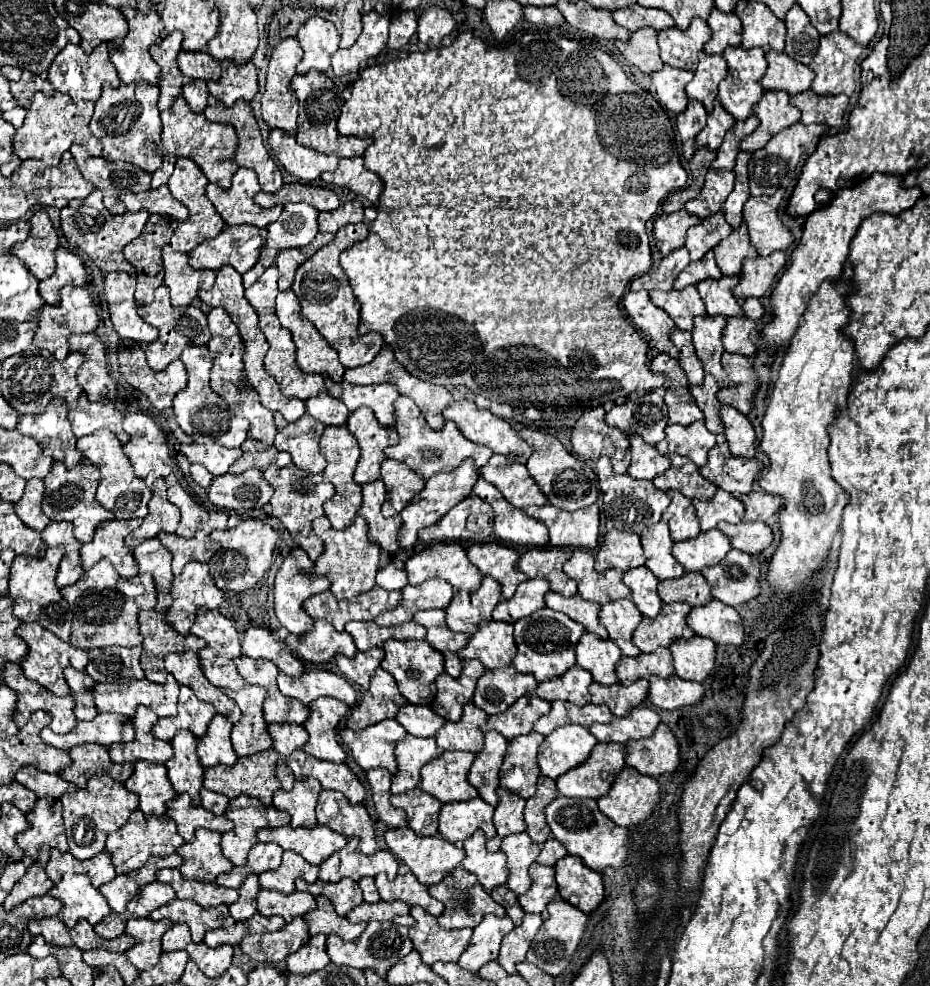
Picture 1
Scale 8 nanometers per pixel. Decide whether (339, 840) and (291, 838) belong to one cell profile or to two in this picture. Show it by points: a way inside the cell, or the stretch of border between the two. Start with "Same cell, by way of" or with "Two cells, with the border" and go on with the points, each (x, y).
Same cell, by way of (315, 840)

